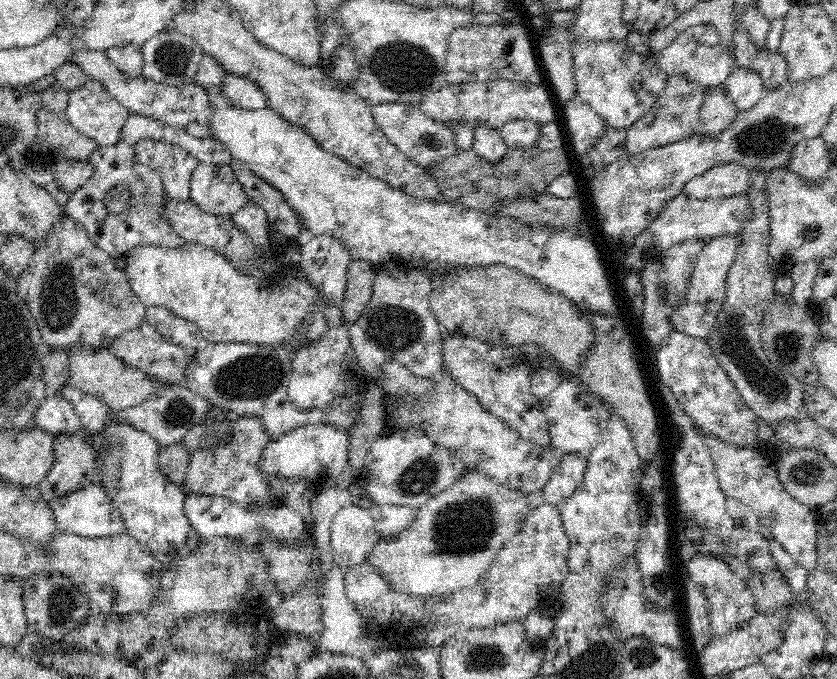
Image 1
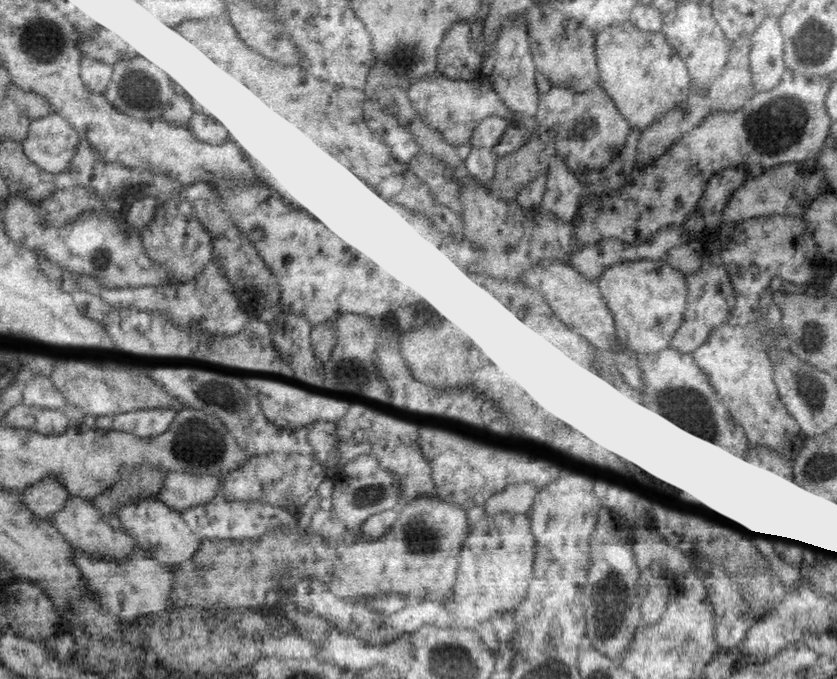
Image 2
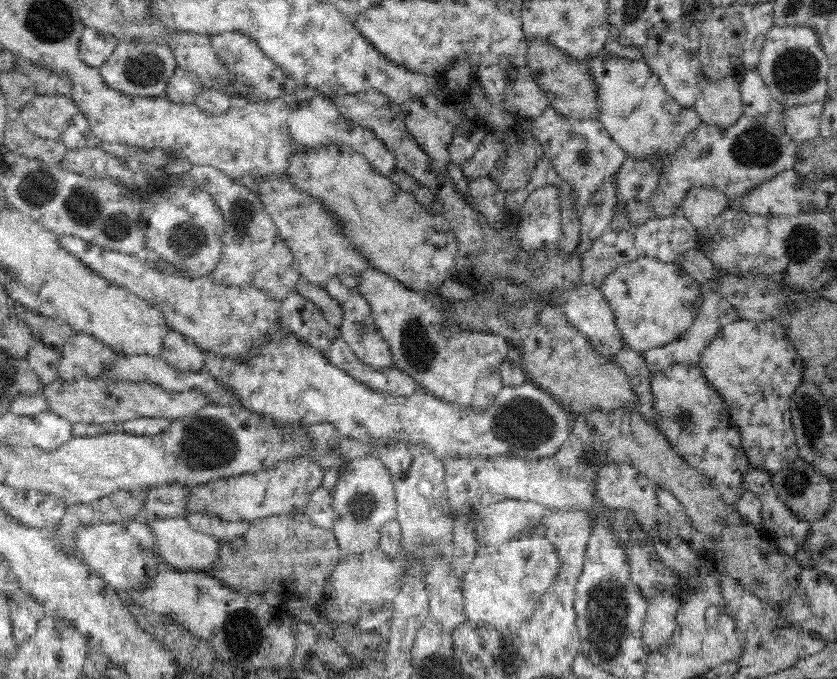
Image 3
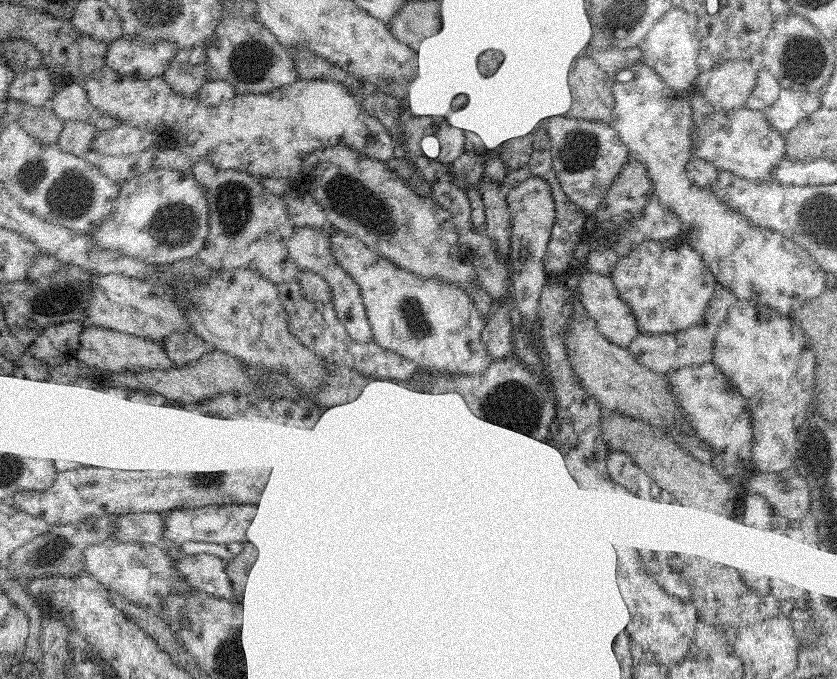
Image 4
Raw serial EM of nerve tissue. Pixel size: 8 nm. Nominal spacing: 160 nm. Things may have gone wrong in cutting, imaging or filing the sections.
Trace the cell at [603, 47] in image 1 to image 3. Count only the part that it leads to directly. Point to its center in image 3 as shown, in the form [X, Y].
[643, 117]

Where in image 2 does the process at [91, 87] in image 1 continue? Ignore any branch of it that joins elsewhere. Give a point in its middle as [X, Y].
[52, 142]

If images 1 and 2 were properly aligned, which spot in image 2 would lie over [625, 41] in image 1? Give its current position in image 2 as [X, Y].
[639, 11]

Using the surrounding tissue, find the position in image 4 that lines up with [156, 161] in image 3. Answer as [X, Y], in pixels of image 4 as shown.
[162, 141]

